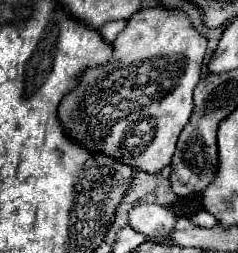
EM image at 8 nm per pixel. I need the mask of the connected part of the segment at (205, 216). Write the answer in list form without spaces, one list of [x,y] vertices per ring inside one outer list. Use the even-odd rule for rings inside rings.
[[[200,210],[200,212],[196,212],[196,214],[192,216],[192,224],[194,224],[194,226],[200,226],[200,228],[212,228],[212,226],[216,226],[216,218],[214,218],[212,214]]]

